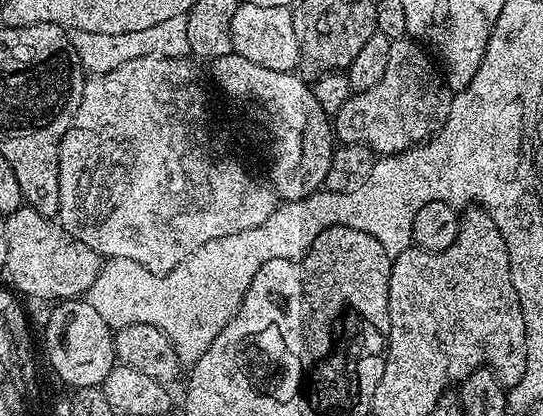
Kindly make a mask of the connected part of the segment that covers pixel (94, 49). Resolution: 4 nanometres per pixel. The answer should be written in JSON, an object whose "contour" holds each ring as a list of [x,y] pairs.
{"contour":[[[185,16],[167,18],[157,26],[148,26],[148,30],[132,30],[132,34],[92,34],[92,30],[76,30],[69,33],[69,38],[80,58],[83,72],[90,76],[108,74],[108,70],[116,70],[116,66],[124,66],[124,62],[132,62],[132,58],[190,56],[188,22]]]}

